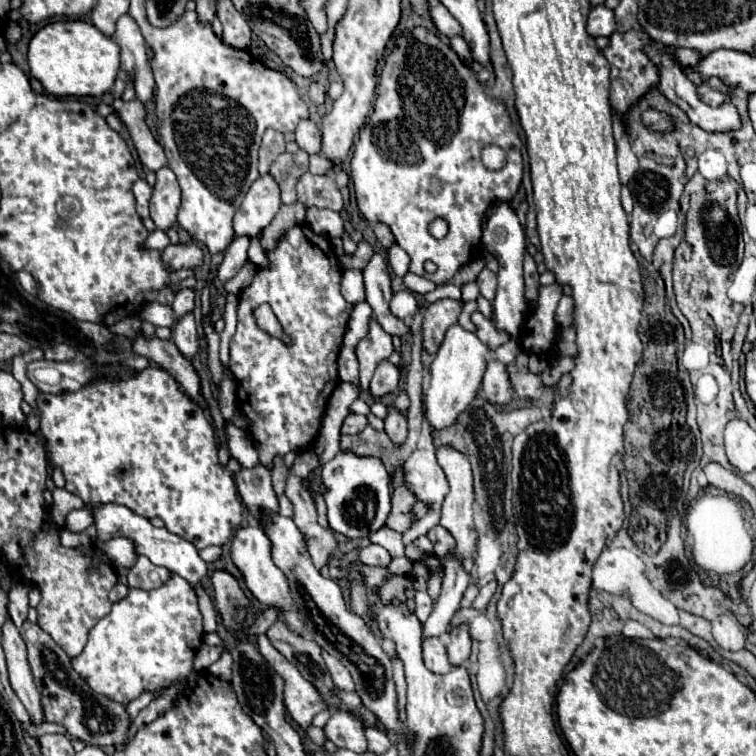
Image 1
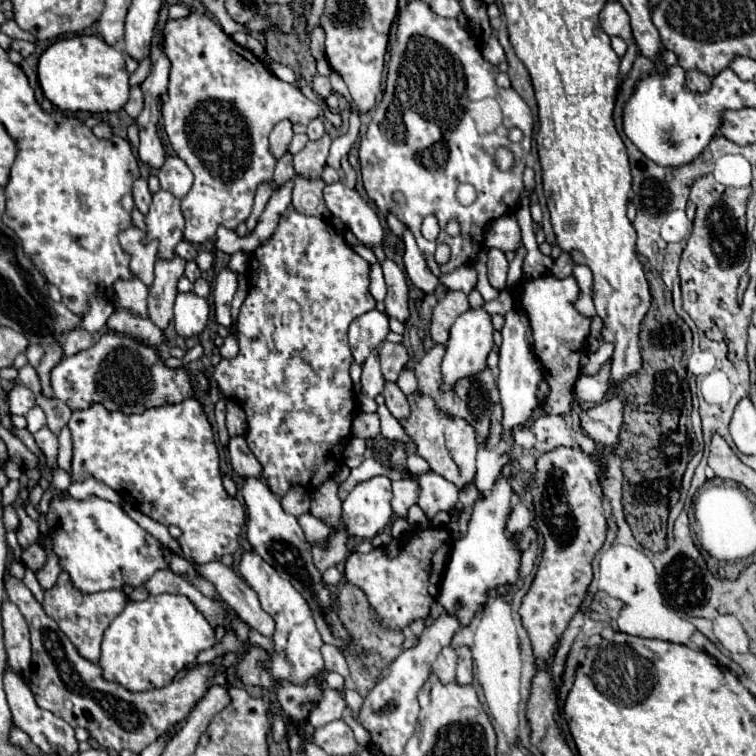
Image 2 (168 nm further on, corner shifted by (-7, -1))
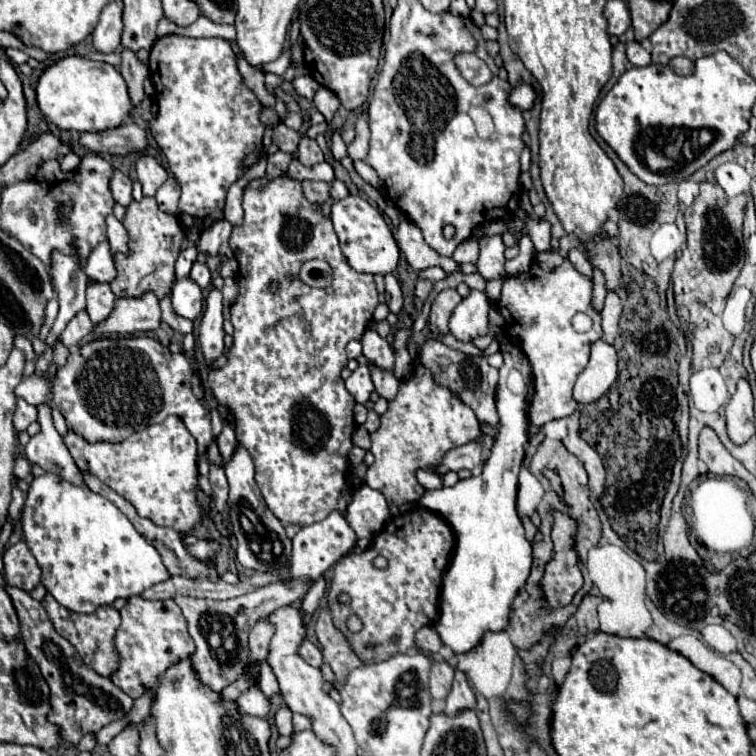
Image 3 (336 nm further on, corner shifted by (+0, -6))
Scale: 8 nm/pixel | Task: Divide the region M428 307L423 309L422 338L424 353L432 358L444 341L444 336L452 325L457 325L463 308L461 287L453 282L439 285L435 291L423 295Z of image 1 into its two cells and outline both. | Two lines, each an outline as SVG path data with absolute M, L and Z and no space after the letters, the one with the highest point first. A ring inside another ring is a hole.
M453 282L439 285L435 291L429 291L429 293L425 293L423 297L428 305L436 303L436 301L441 301L442 299L454 299L463 304L461 287L457 287Z
M442 299L423 309L423 350L426 355L430 353L430 358L436 355L449 327L457 325L462 308L454 299Z

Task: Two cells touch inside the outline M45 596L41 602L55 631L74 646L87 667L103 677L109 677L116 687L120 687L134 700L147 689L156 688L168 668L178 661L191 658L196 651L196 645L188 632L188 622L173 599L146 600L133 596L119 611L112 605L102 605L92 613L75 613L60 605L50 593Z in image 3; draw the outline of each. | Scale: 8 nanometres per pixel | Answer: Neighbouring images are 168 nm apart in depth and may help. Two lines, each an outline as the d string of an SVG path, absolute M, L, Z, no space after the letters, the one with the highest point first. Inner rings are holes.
M46 593L45 596L41 602L52 626L74 646L84 664L103 677L109 677L114 673L119 666L118 655L114 649L114 635L121 623L120 612L112 605L102 605L92 613L75 613L60 605L50 593Z
M133 596L119 612L121 623L114 635L119 666L109 678L116 687L136 700L147 689L156 688L168 668L191 658L196 645L188 632L188 622L173 599L146 600Z

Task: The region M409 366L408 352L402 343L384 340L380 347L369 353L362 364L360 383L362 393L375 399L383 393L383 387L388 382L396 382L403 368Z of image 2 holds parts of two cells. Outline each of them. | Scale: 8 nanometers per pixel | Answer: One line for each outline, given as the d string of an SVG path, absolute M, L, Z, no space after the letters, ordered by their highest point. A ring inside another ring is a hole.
M384 340L377 349L384 380L397 383L400 372L409 366L407 349L402 343L393 344L389 340Z
M375 348L369 353L369 357L362 364L362 373L360 376L362 393L369 398L375 399L377 395L383 393L383 387L386 384L381 371L378 349Z

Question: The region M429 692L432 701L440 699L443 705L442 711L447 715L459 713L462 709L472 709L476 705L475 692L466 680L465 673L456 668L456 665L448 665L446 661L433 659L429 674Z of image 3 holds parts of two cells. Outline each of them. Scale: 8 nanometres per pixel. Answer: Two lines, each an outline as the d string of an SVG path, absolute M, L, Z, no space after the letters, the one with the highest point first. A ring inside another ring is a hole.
M437 658L433 659L429 674L429 692L432 701L436 702L436 699L440 699L440 702L444 702L449 689L451 689L455 668L456 665L454 664L450 667L446 661L437 661Z
M455 668L455 675L452 681L451 689L449 689L448 696L445 697L442 711L447 715L459 713L462 709L472 709L476 705L475 692L466 680L465 673L460 669Z

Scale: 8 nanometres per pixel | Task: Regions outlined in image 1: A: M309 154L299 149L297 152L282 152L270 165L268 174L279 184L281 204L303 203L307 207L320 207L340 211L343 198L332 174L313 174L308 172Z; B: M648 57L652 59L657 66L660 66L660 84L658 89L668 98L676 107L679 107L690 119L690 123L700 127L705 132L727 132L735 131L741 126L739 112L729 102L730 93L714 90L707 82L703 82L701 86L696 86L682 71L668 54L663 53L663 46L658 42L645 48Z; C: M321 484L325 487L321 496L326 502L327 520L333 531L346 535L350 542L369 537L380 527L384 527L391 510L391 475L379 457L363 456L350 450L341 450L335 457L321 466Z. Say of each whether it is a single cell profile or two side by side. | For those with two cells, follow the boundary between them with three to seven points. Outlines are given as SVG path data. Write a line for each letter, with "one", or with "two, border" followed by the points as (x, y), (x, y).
A: two, border (307, 172), (304, 172), (295, 182), (297, 201)
B: two, border (697, 86), (697, 94), (711, 106), (718, 106), (728, 100)
C: one

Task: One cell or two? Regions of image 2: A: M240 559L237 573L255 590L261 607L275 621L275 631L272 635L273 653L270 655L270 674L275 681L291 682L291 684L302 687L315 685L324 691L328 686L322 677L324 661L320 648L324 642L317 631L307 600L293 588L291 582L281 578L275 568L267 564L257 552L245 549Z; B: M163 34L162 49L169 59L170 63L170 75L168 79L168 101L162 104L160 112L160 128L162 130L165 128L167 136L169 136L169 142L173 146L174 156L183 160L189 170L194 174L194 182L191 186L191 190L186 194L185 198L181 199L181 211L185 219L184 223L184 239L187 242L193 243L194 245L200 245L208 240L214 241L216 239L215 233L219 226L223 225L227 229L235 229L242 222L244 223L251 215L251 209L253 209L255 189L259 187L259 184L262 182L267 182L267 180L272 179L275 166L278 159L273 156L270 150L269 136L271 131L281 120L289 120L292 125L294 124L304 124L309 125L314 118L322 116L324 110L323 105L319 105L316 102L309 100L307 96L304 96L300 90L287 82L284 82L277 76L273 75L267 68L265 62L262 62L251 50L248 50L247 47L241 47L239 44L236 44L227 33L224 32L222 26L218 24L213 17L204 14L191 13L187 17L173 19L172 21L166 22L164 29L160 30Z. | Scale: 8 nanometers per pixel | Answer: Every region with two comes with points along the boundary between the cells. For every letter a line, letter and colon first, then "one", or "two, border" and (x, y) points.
A: one
B: one

